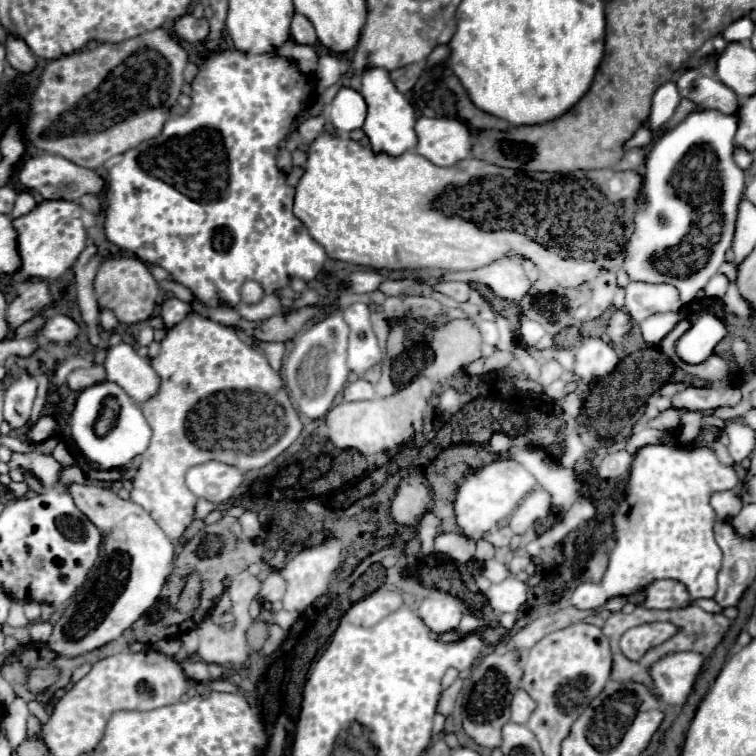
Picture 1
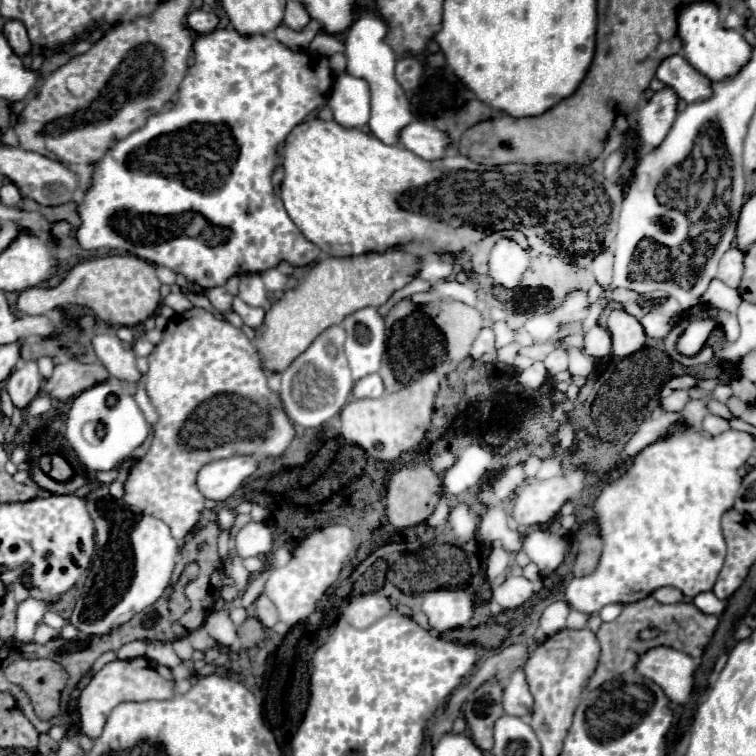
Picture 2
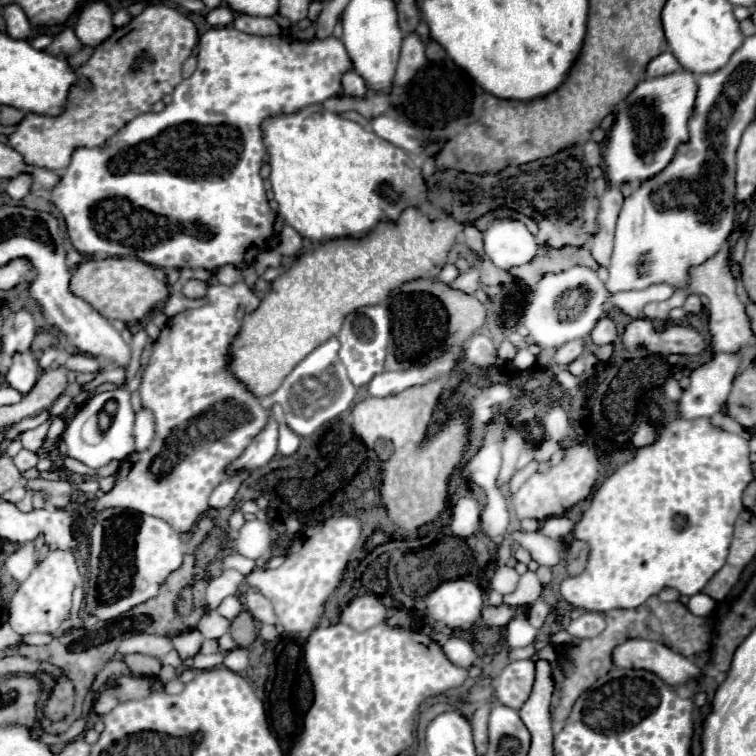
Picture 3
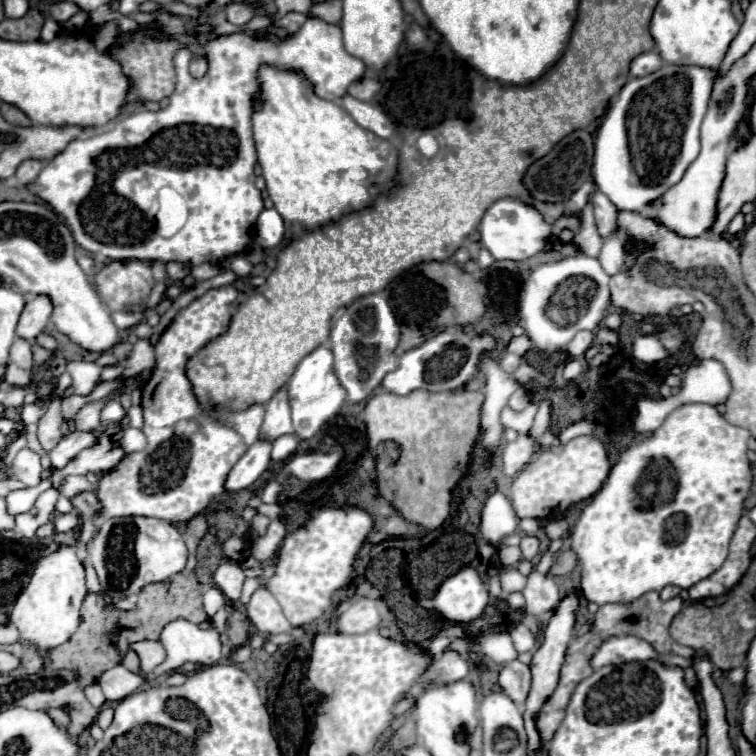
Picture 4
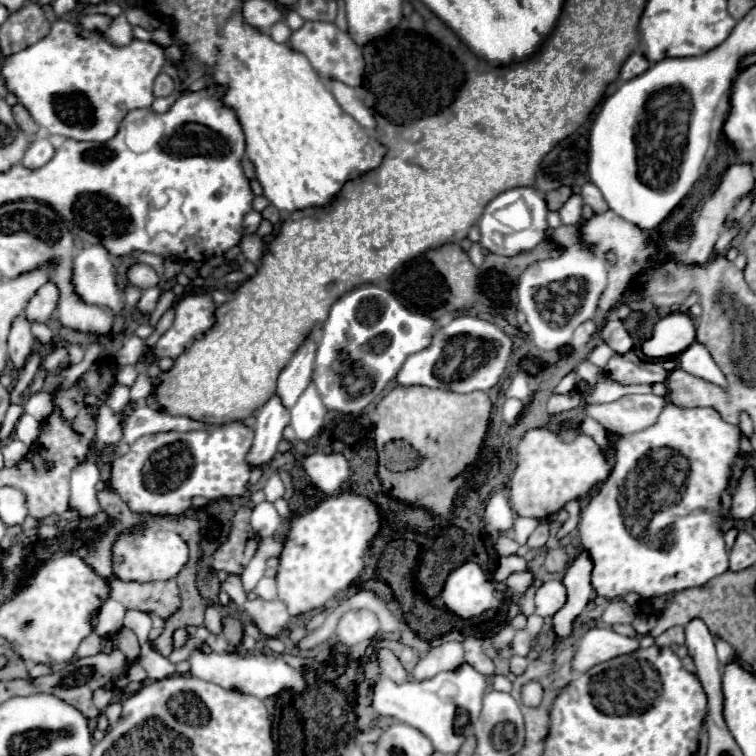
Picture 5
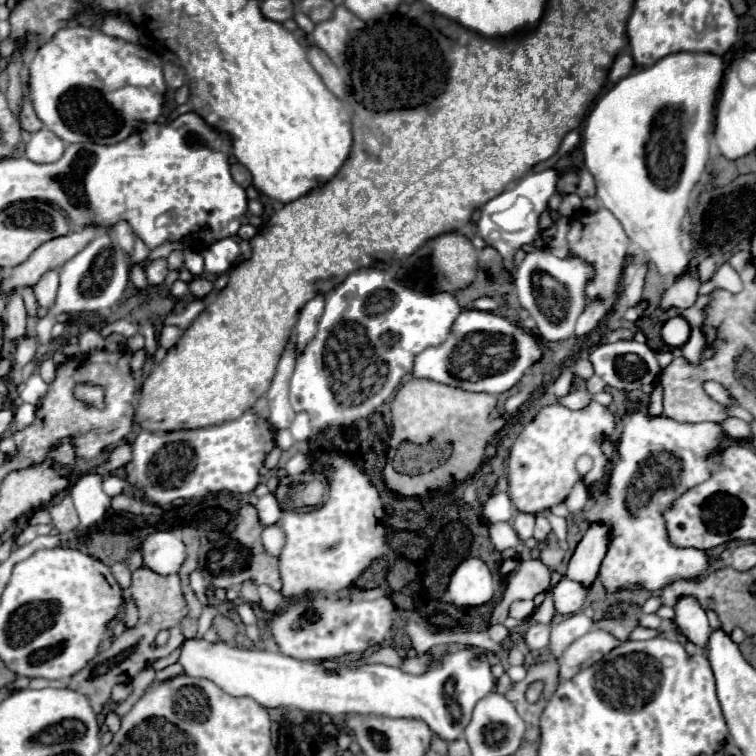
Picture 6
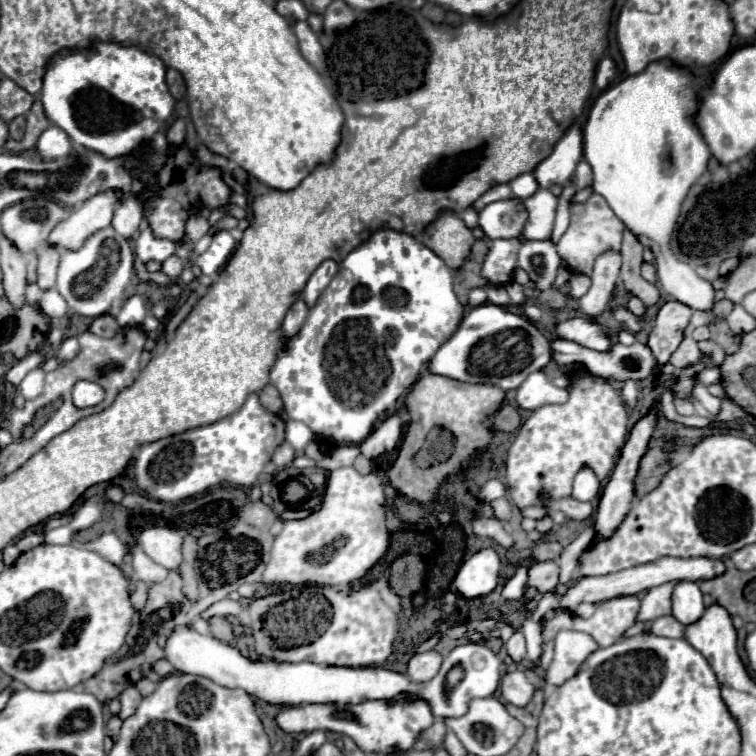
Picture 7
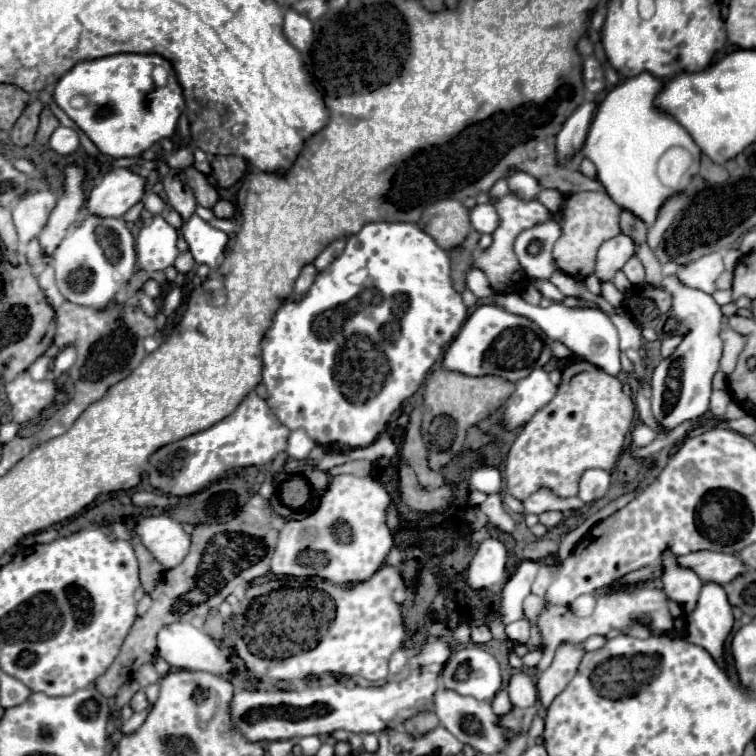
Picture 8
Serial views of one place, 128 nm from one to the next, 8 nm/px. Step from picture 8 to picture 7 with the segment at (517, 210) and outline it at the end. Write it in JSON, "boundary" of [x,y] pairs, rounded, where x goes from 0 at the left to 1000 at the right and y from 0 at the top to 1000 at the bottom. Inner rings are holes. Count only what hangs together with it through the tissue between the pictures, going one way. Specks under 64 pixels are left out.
{"boundary":[[[714,249],[706,259],[690,265],[690,270],[698,280],[693,304],[730,304],[735,270],[738,270],[738,262],[733,257]],[[685,315],[675,317],[651,317],[648,328],[638,347],[638,368],[648,376],[667,378],[677,373],[677,362],[683,354],[683,336],[685,336]]]}

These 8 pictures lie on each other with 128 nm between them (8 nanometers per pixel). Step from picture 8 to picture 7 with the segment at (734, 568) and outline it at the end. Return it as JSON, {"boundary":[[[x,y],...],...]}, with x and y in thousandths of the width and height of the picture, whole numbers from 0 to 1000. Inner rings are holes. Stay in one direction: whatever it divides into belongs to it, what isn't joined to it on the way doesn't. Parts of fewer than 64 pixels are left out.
{"boundary":[[[923,735],[923,738],[870,738],[868,743],[857,743],[849,749],[839,749],[831,754],[820,754],[815,759],[802,759],[794,765],[770,765],[765,772],[759,772],[749,788],[741,794],[741,802],[746,807],[762,807],[762,802],[767,796],[796,796],[796,794],[807,794],[807,791],[817,791],[817,788],[833,788],[833,786],[847,786],[849,780],[860,780],[865,775],[881,772],[881,770],[897,770],[897,767],[915,767],[915,770],[931,770],[931,767],[942,767],[950,765],[952,759],[958,759],[960,754],[960,743],[955,738],[937,738],[937,735]]]}

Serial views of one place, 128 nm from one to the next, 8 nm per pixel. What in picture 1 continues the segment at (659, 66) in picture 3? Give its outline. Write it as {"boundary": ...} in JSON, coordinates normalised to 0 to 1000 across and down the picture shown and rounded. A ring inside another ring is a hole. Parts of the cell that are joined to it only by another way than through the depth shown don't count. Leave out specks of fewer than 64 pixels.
{"boundary":[[[926,90],[899,93],[894,114],[899,119],[899,127],[918,135],[923,143],[947,143],[960,151],[968,151],[976,143],[976,127],[947,103],[929,98]]]}

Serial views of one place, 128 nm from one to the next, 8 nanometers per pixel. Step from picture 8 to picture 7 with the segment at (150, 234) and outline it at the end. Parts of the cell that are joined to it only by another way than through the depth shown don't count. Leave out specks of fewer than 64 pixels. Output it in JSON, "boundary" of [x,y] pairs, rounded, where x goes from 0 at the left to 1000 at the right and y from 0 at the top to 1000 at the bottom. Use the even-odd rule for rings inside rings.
{"boundary":[[[193,299],[193,302],[185,307],[183,317],[180,317],[177,333],[180,333],[180,339],[183,339],[190,349],[196,349],[196,347],[201,347],[201,344],[206,344],[206,347],[214,349],[217,344],[222,344],[222,341],[230,336],[230,320],[222,317],[222,315],[206,315],[204,307],[201,307],[201,302]]]}

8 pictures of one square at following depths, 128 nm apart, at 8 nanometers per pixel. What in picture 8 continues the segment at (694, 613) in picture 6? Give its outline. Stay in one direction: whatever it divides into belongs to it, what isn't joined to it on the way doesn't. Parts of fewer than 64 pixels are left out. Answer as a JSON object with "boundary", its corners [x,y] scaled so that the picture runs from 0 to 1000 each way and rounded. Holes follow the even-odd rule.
{"boundary":[[[878,728],[878,733],[873,735],[873,746],[876,746],[878,783],[889,794],[899,796],[899,802],[905,802],[907,810],[915,810],[915,804],[921,802],[921,791],[926,786],[929,767],[923,765],[923,759],[915,751],[899,749],[897,735],[889,733],[886,728]]]}

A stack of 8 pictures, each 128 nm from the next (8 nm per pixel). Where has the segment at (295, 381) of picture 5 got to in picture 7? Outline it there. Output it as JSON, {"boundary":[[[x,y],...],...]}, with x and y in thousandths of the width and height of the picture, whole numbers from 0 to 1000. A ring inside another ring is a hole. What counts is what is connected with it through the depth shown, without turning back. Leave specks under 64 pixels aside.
{"boundary":[[[429,344],[410,365],[405,381],[402,381],[402,397],[405,397],[405,405],[415,405],[418,394],[423,392],[423,386],[434,378],[434,373],[439,370],[439,365],[447,360],[447,347],[444,344]]]}

